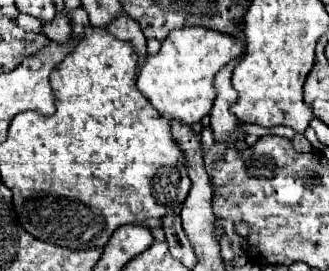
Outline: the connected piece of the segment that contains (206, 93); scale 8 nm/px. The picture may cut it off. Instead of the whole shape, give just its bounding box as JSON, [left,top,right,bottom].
[138,28,242,124]

